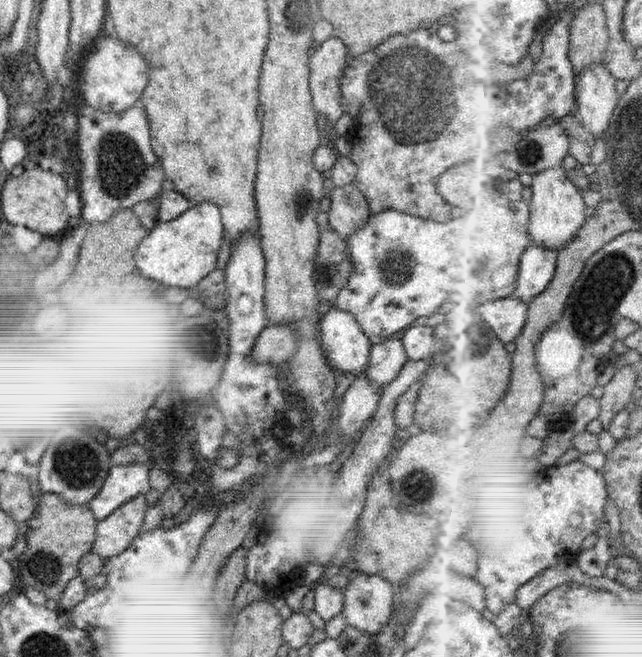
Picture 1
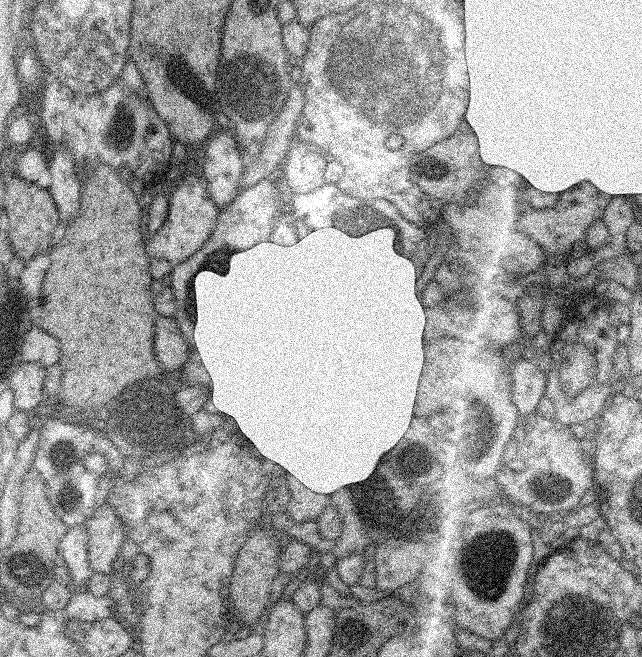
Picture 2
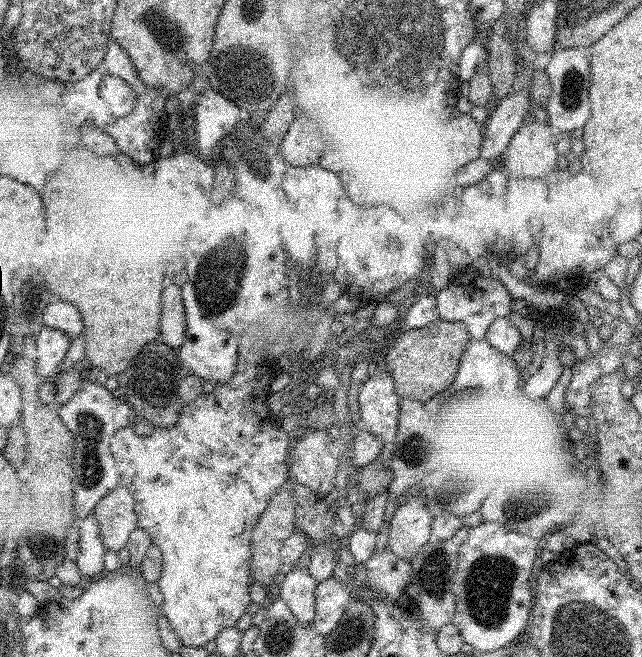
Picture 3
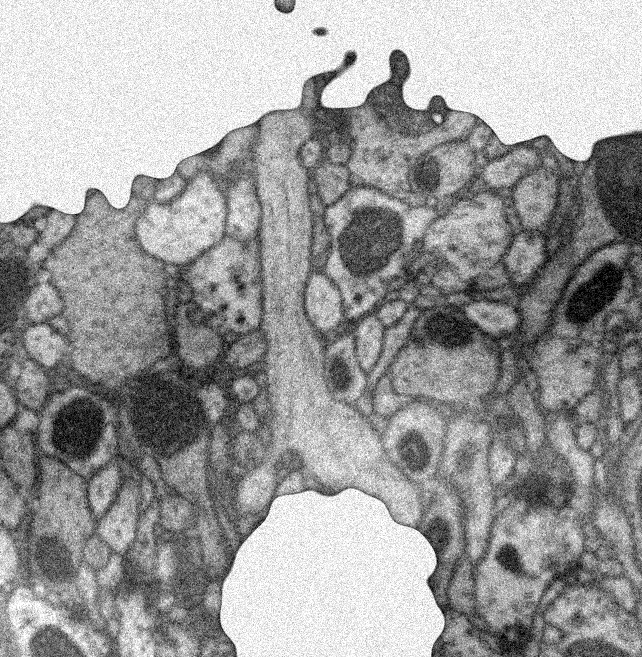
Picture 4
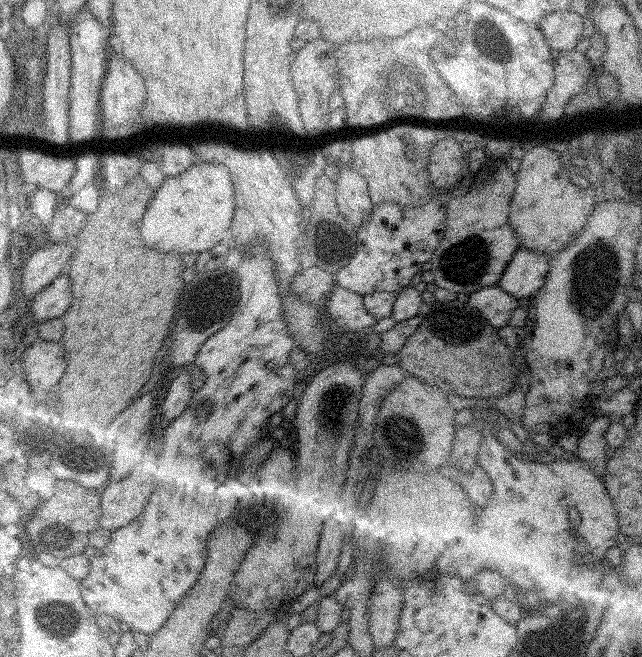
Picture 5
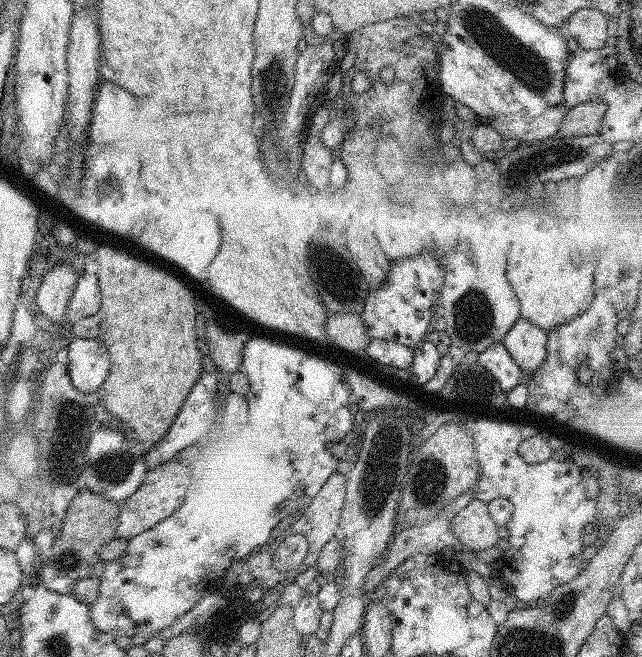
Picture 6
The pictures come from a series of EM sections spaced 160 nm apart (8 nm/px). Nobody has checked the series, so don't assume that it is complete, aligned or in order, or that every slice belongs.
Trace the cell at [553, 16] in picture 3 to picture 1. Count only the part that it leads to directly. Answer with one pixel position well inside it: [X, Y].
[597, 97]

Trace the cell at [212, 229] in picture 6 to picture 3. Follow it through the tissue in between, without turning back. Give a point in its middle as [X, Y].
[181, 187]

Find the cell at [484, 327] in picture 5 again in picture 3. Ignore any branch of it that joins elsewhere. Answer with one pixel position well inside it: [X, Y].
[425, 361]

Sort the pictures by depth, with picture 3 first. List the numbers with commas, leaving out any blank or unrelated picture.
3, 2, 4, 1, 5, 6

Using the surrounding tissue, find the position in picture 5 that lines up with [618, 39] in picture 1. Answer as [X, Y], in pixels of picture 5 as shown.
[608, 89]

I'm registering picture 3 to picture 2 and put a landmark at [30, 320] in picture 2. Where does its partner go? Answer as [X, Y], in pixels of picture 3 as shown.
[52, 292]

